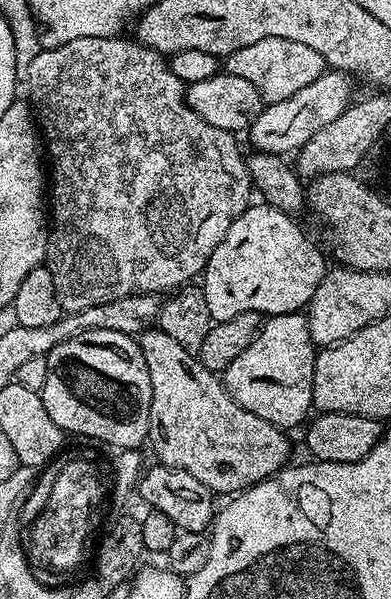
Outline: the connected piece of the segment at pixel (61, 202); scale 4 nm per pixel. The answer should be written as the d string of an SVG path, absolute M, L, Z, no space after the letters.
M85 36L69 40L69 44L61 44L52 50L40 49L33 64L29 64L25 71L27 90L31 93L29 101L35 112L46 153L49 155L49 233L45 265L53 276L53 288L57 288L57 300L65 312L92 308L94 305L117 300L118 297L134 294L158 295L161 290L171 292L190 283L190 278L198 279L207 266L209 256L213 256L217 244L225 240L229 224L233 224L237 216L244 214L252 201L251 173L247 171L245 154L239 151L239 146L235 143L236 135L230 130L213 128L213 124L201 120L198 112L187 105L185 83L172 72L171 63L164 55L158 54L138 40L123 37Z

